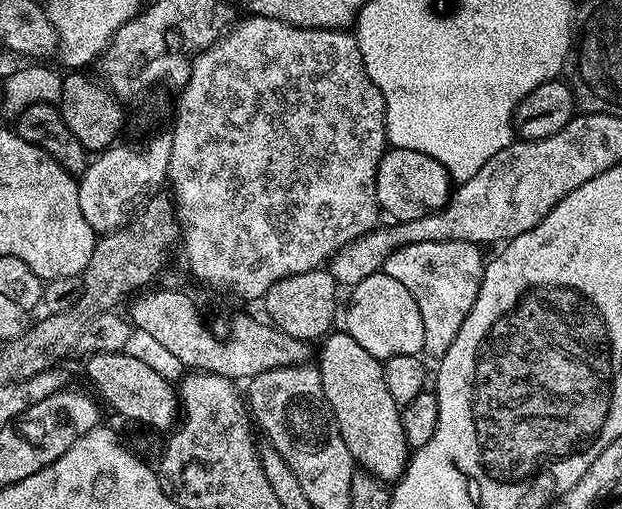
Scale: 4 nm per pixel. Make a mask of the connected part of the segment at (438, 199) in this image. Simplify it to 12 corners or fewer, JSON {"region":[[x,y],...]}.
{"region":[[419,150],[379,162],[378,209],[400,222],[443,208],[448,170]]}

